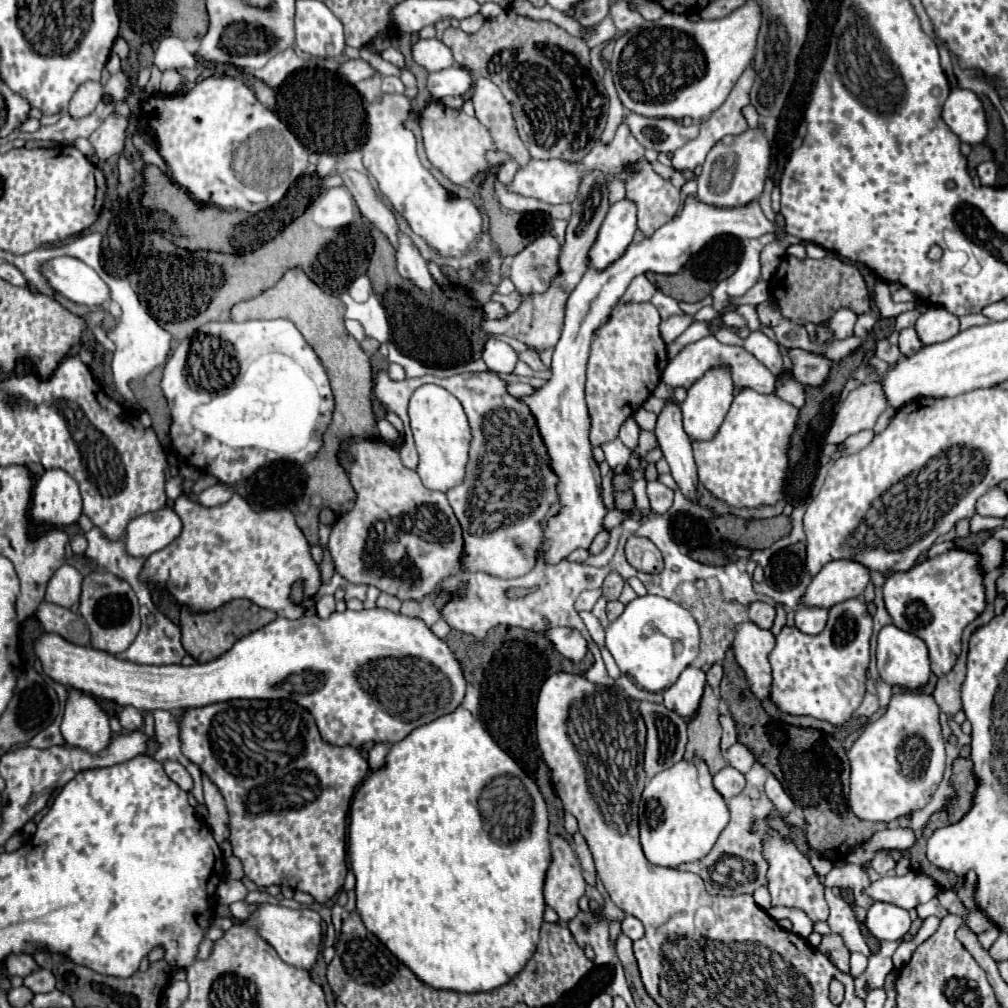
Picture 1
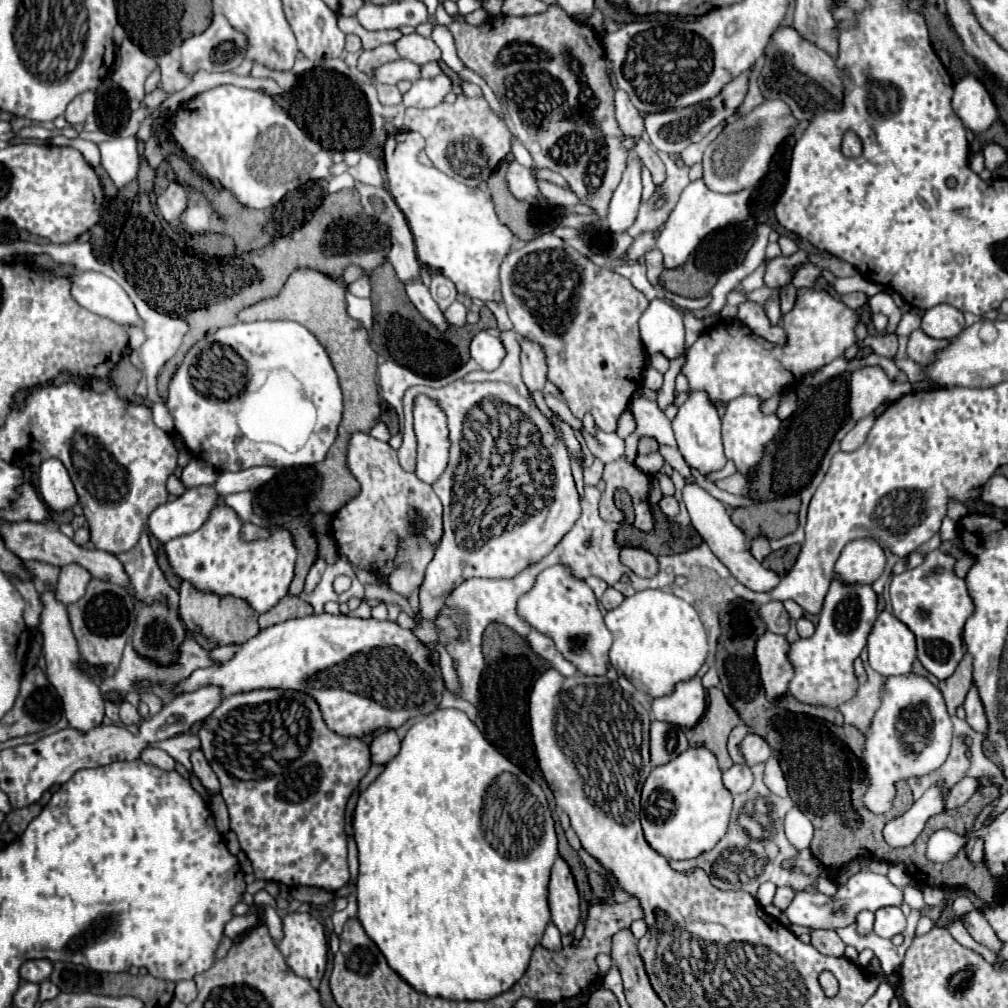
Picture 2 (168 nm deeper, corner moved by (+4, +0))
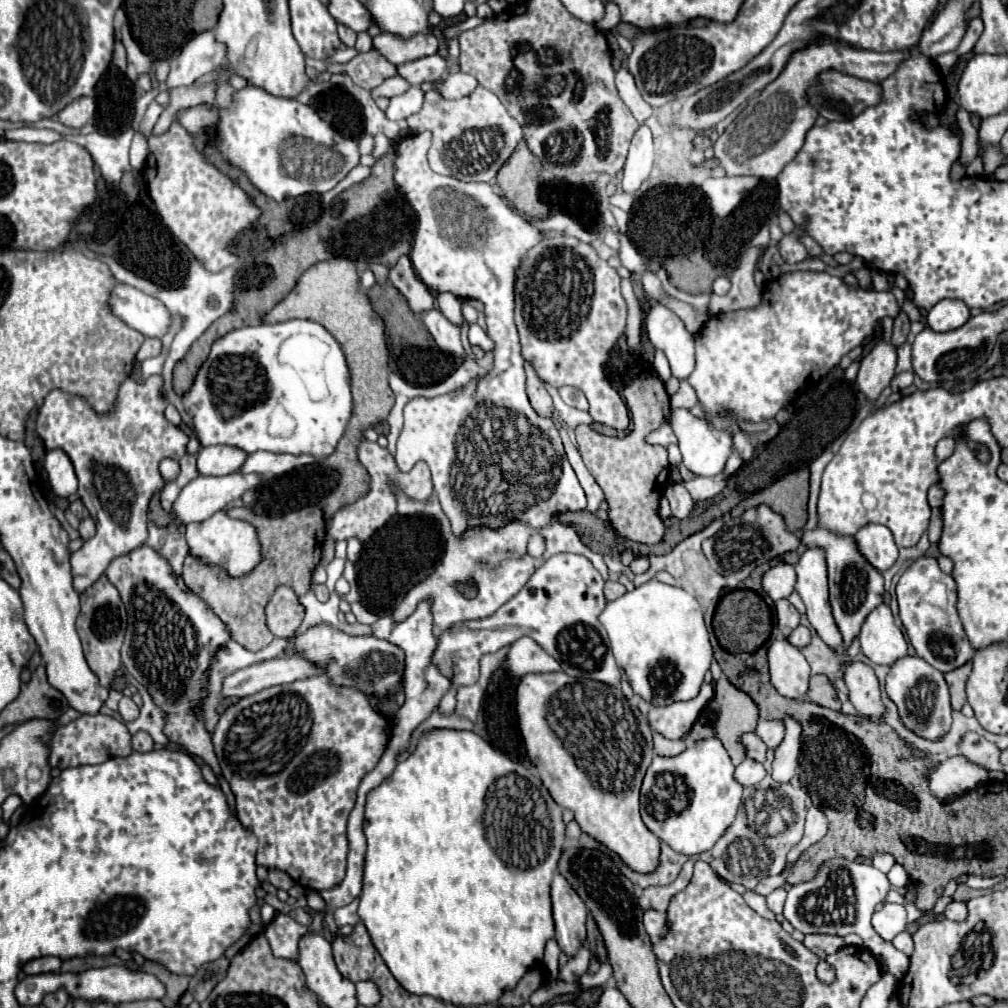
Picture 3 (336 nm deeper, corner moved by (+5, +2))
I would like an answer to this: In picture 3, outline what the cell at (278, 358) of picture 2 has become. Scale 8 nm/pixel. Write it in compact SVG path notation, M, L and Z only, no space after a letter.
M313 320L245 326L231 330L213 344L209 358L197 372L195 384L183 396L183 404L193 418L193 426L203 446L231 444L249 454L267 450L329 456L351 418L351 374L341 344L325 326Z

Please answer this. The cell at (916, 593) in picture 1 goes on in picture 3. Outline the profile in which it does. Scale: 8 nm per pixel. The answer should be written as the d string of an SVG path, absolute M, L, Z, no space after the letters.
M919 558L913 562L901 576L897 584L897 602L899 616L907 630L907 636L921 658L925 658L937 670L951 672L965 662L969 662L975 654L955 610L957 594L955 580L951 574L943 574L937 566L935 558Z

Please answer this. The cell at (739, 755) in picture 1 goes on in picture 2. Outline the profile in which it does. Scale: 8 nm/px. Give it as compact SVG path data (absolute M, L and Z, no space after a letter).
M752 732L740 742L740 752L742 752L748 766L754 766L758 762L766 762L770 758L770 754L772 754L766 740L762 740L760 736L756 736Z

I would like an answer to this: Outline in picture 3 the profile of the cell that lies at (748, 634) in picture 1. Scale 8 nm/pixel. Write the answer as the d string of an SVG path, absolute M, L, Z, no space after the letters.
M773 640L769 644L771 684L785 698L803 698L809 690L809 664L799 648L787 640Z

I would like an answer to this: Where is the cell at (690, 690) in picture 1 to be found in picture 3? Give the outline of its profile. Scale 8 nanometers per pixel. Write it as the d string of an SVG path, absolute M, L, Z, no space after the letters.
M703 684L699 696L689 702L675 702L665 708L651 708L651 712L647 714L651 730L669 740L681 740L691 730L701 708L713 698L713 694L713 684Z

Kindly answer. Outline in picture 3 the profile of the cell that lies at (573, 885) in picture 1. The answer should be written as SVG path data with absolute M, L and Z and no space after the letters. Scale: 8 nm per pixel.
M561 874L553 878L551 898L553 898L553 920L557 930L555 940L561 952L567 958L571 958L579 952L581 944L587 940L587 932L585 932L587 908Z

